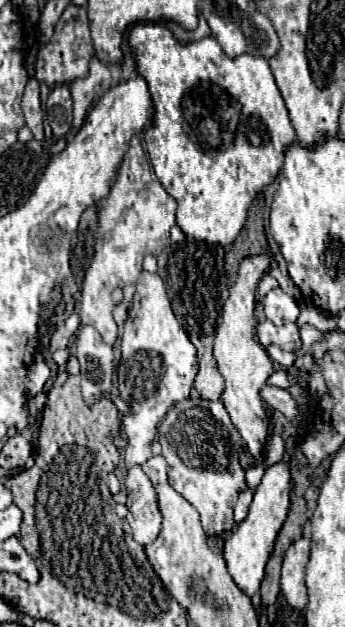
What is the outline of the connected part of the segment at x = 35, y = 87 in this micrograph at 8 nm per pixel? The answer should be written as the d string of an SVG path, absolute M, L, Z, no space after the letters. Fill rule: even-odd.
M31 79L27 83L21 107L23 107L23 115L25 115L27 127L31 129L33 137L37 141L43 141L43 111L41 111L41 103L39 103L39 83L37 83L37 79Z

